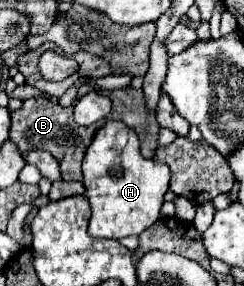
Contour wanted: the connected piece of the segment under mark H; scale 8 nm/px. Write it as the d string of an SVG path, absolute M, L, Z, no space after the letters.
M107 121L85 153L83 185L91 205L91 237L121 239L143 233L159 219L163 195L169 189L169 167L141 155L139 139L131 127L121 121Z

